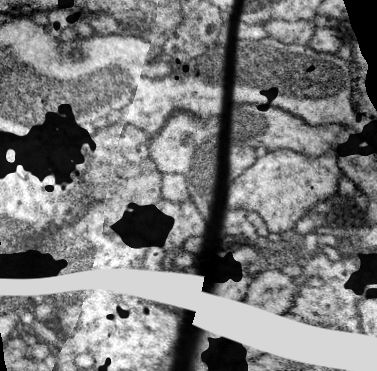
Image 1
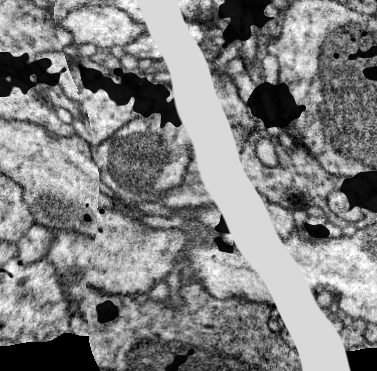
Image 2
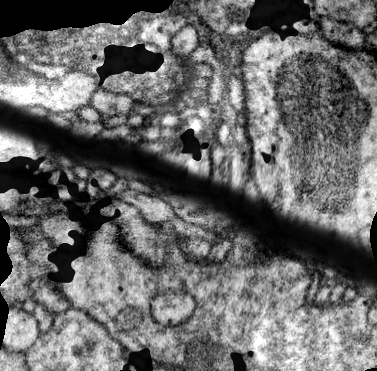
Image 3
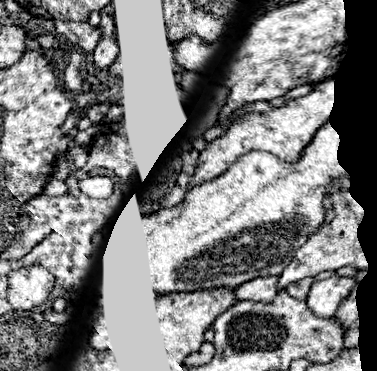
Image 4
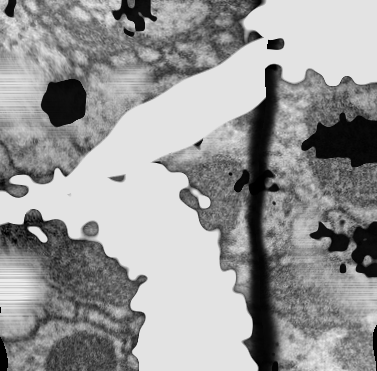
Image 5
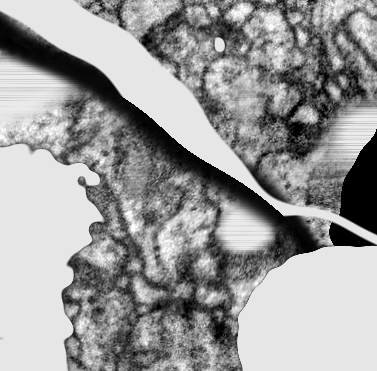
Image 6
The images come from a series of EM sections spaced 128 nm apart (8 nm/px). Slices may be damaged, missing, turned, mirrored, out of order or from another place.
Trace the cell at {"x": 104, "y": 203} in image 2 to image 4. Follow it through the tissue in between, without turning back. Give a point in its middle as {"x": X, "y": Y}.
{"x": 279, "y": 134}

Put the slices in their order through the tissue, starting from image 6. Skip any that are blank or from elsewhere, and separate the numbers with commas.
6, 1, 5, 4, 2, 3

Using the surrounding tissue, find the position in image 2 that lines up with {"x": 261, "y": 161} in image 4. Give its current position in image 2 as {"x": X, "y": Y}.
{"x": 39, "y": 128}

